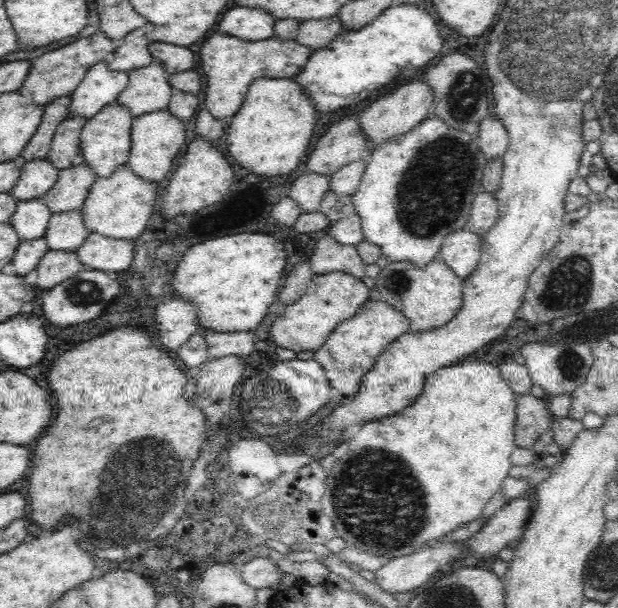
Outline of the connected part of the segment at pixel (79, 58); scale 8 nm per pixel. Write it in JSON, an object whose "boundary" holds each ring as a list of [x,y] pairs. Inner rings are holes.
{"boundary":[[[99,30],[96,34],[76,38],[75,41],[62,48],[43,53],[36,62],[32,64],[32,70],[26,78],[26,84],[19,89],[22,93],[22,101],[34,102],[38,105],[46,105],[55,98],[71,95],[86,73],[94,64],[107,61],[110,54],[114,52],[123,42],[123,39],[113,39]]]}

